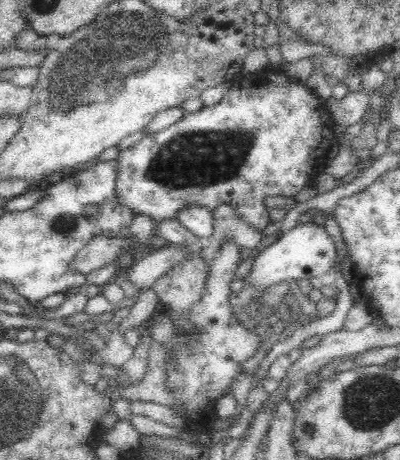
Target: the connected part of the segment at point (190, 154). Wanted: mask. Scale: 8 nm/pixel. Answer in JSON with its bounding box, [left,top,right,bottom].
[115,69,333,230]

